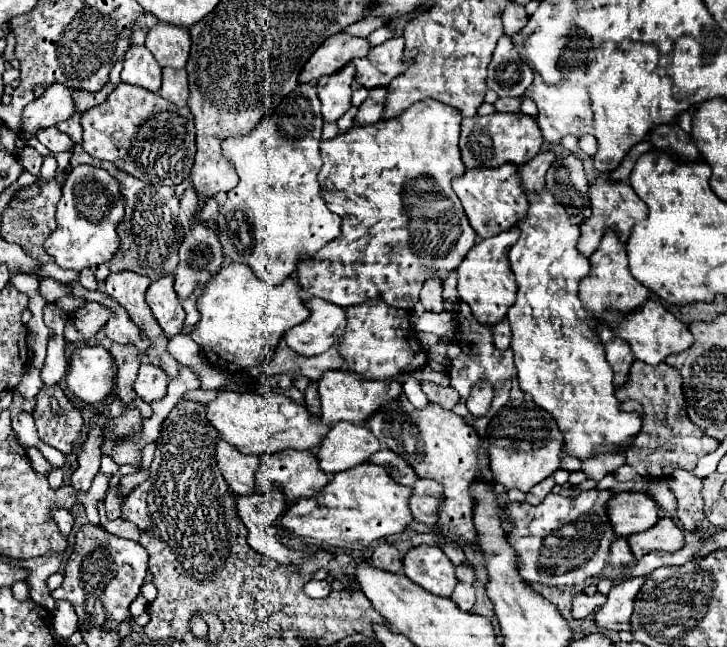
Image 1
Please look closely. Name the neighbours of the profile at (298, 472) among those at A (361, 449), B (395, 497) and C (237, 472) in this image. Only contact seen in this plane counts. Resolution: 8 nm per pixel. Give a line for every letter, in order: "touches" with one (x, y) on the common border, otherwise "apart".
A: touches (319, 464)
B: touches (313, 494)
C: touches (256, 474)

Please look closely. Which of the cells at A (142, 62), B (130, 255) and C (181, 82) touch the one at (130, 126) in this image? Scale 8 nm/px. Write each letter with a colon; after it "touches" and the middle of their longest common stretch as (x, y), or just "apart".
A: touches (140, 87)
B: touches (127, 172)
C: touches (171, 101)

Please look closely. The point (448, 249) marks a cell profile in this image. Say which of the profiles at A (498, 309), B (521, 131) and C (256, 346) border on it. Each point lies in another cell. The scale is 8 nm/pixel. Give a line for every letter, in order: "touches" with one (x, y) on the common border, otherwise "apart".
A: touches (467, 252)
B: touches (459, 146)
C: touches (298, 281)

